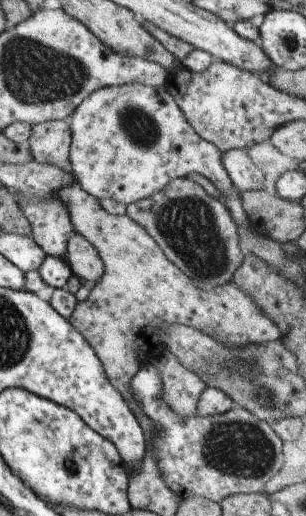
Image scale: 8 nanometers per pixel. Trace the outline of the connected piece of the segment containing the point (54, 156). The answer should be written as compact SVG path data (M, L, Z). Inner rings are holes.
M49 120L33 124L27 140L30 159L38 164L49 164L71 175L69 146L71 134L66 120Z

